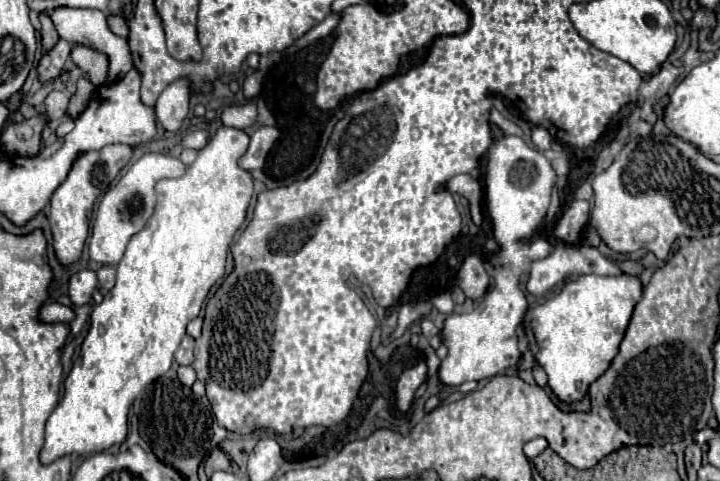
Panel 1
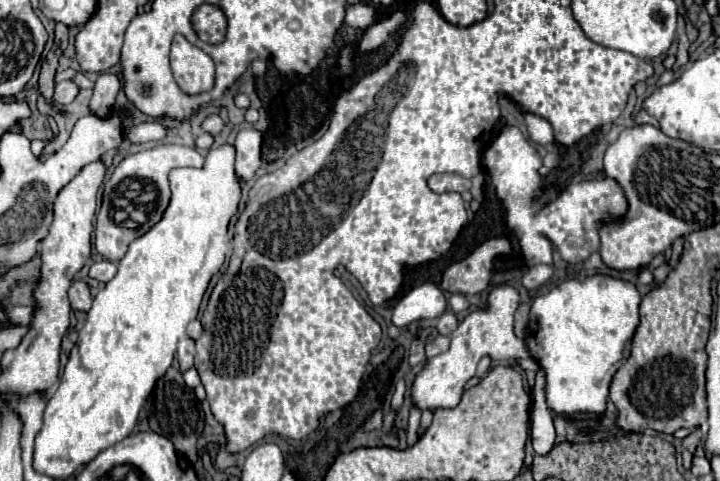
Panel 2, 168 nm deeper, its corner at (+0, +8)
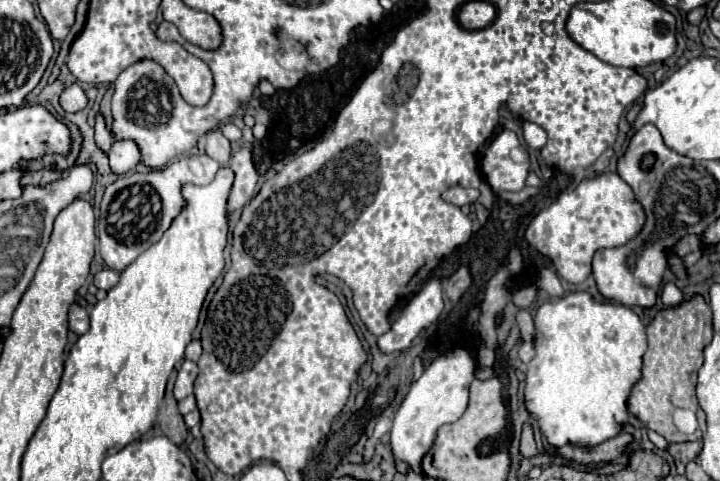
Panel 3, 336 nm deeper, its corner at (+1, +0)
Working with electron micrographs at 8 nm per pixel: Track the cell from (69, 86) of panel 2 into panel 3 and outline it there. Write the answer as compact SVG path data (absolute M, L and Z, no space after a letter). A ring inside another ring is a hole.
M73 84L73 86L69 86L69 88L63 90L59 102L61 102L61 108L63 108L65 112L77 112L77 110L83 110L83 108L85 108L87 96L85 96L85 92L81 90L81 86Z

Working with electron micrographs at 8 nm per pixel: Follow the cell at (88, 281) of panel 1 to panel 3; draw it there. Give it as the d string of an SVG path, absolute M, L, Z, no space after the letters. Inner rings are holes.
M73 302L69 308L69 328L75 334L85 334L89 330L89 312L79 302Z

